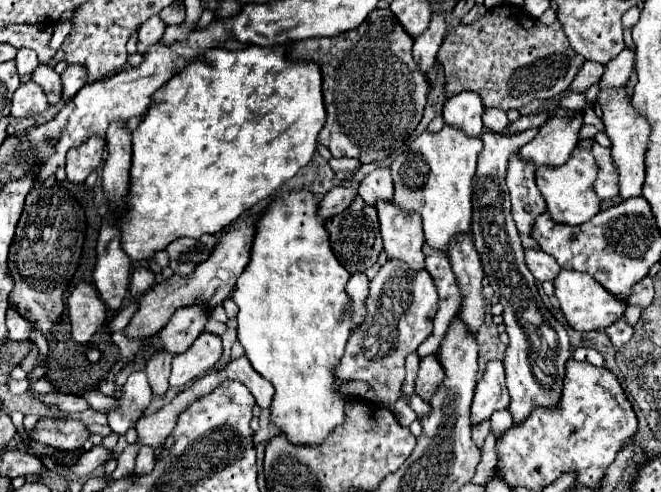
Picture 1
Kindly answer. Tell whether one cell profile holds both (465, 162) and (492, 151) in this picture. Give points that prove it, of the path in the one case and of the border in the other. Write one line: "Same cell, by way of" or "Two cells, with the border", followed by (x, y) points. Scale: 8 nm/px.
Two cells, with the border (470, 233), (471, 220), (473, 219), (473, 178), (476, 172), (478, 155), (483, 147), (483, 141), (480, 139), (480, 136)

